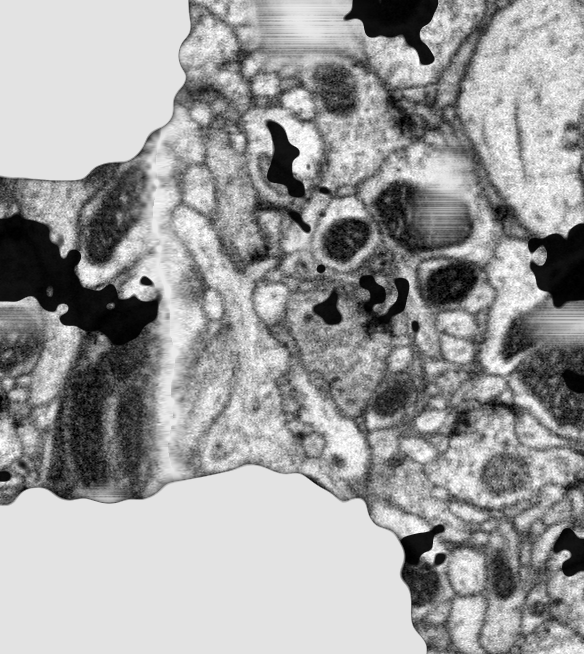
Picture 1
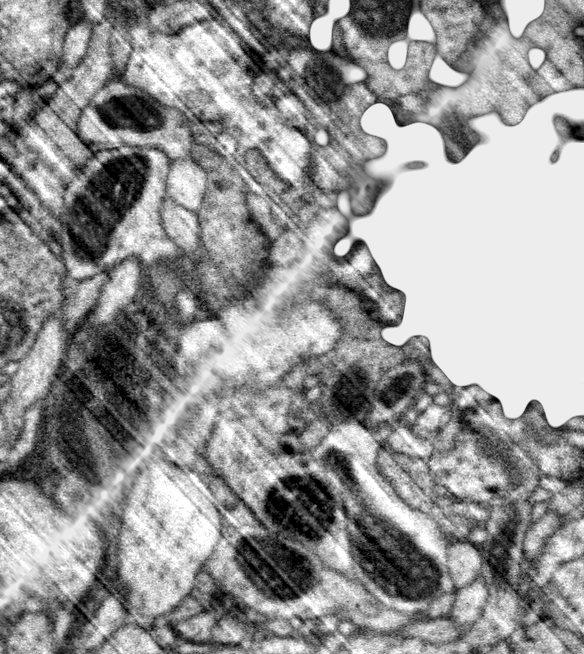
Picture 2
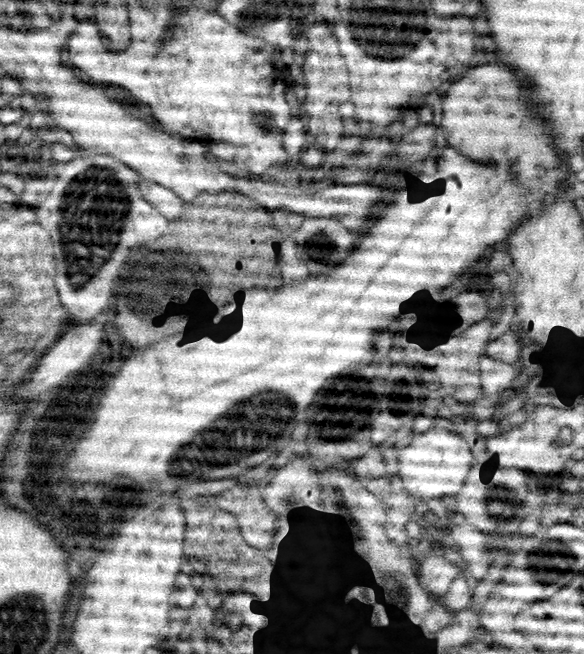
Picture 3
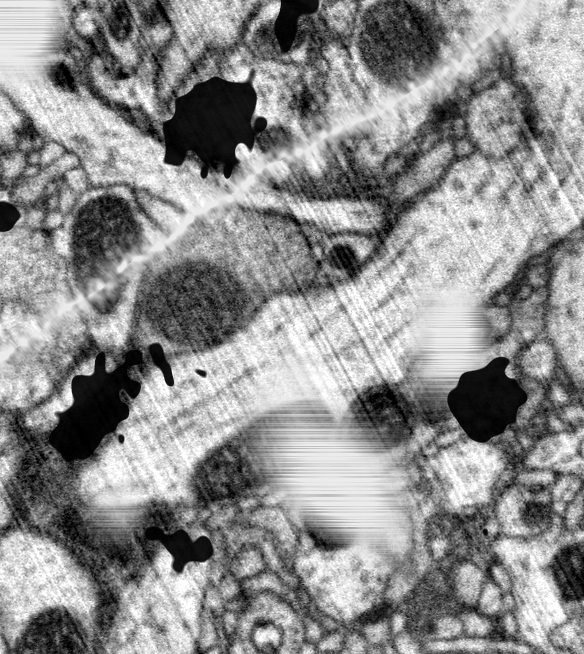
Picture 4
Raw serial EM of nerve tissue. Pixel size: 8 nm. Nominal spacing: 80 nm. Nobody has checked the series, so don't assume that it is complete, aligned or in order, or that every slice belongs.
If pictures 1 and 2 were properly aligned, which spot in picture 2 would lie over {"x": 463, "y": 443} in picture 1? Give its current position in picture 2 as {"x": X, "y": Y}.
{"x": 464, "y": 442}

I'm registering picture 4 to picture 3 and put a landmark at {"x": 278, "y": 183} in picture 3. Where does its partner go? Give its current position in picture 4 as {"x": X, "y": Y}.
{"x": 306, "y": 199}

